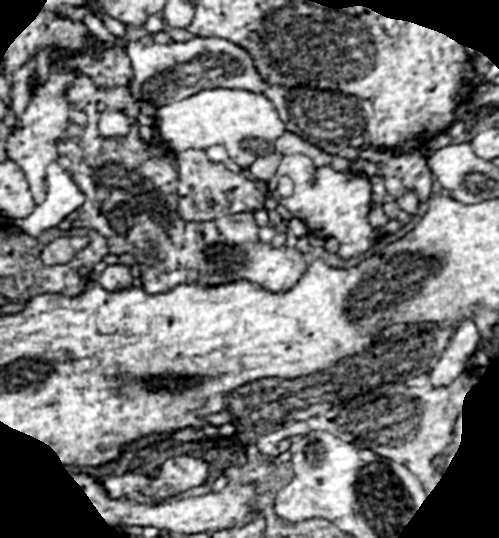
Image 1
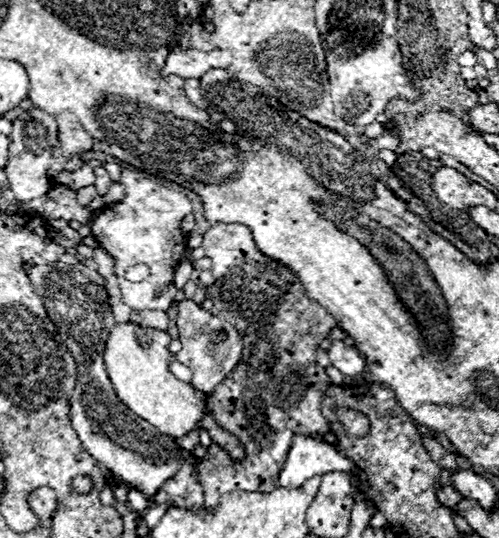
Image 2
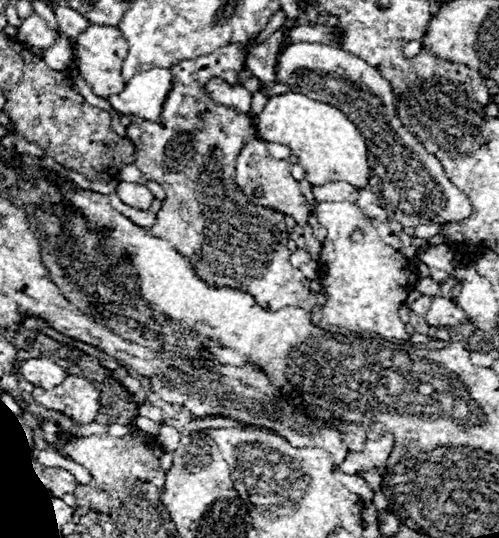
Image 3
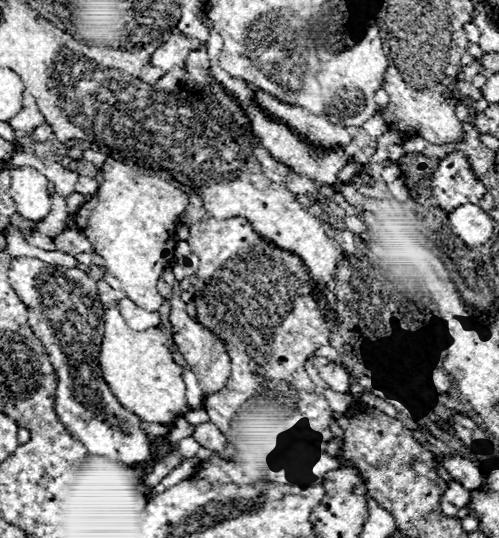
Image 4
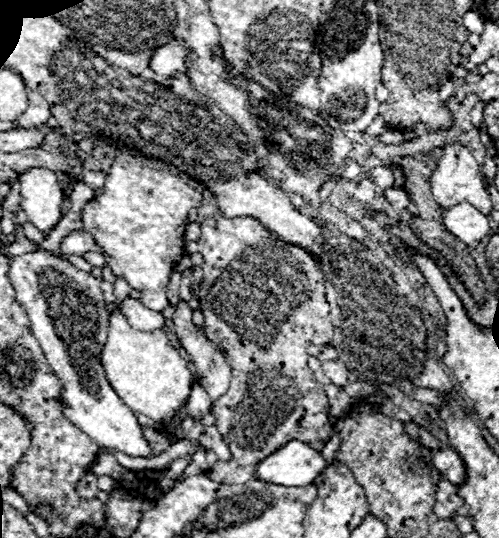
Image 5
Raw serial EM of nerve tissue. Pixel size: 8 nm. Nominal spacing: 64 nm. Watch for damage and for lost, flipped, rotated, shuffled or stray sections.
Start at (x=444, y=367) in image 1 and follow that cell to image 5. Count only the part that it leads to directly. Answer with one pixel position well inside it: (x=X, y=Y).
(x=165, y=61)

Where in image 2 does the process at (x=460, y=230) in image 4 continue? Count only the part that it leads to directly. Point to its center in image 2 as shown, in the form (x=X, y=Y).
(x=490, y=221)

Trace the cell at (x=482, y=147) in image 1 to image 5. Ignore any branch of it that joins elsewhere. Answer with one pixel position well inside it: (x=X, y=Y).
(x=14, y=141)

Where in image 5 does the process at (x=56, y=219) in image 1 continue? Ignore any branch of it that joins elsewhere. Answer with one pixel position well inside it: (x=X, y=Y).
(x=297, y=464)

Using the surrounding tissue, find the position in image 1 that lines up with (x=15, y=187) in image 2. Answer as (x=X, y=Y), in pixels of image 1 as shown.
(x=450, y=143)

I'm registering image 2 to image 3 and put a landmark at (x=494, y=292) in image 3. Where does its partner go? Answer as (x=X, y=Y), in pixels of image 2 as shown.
(x=10, y=185)

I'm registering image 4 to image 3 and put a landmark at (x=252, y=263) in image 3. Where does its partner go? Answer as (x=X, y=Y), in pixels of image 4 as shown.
(x=241, y=273)

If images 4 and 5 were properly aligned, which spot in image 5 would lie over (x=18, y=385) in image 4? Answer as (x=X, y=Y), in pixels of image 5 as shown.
(x=23, y=385)

